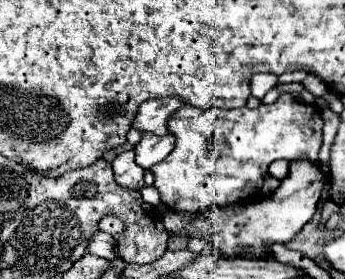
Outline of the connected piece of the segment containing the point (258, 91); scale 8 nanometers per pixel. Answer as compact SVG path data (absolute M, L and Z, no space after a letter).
M255 74L253 80L251 80L251 94L261 100L275 86L277 86L275 74Z

